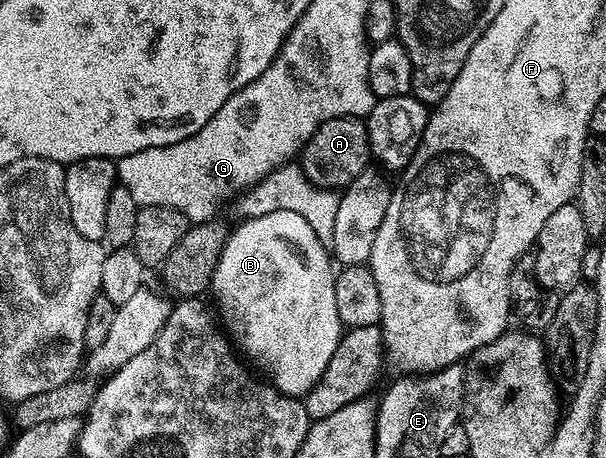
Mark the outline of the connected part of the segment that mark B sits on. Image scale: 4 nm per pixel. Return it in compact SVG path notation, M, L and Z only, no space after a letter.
M277 209L268 215L245 218L245 220L238 224L242 225L237 226L235 224L226 237L226 242L220 251L220 257L214 267L214 274L210 277L208 289L211 294L214 292L214 301L218 304L218 309L216 308L217 316L224 326L225 332L228 334L229 340L241 350L244 357L244 352L246 352L247 358L245 357L245 360L255 370L262 369L263 374L261 373L261 376L269 384L289 397L305 398L306 393L312 391L312 387L316 385L320 379L320 375L324 373L324 367L328 365L328 359L332 359L332 351L336 351L336 347L344 332L344 326L340 319L340 311L336 309L336 287L334 286L336 269L334 265L333 267L330 266L330 263L332 264L331 250L328 248L327 242L322 241L320 235L316 235L316 231L312 231L308 219L296 215L296 211Z

